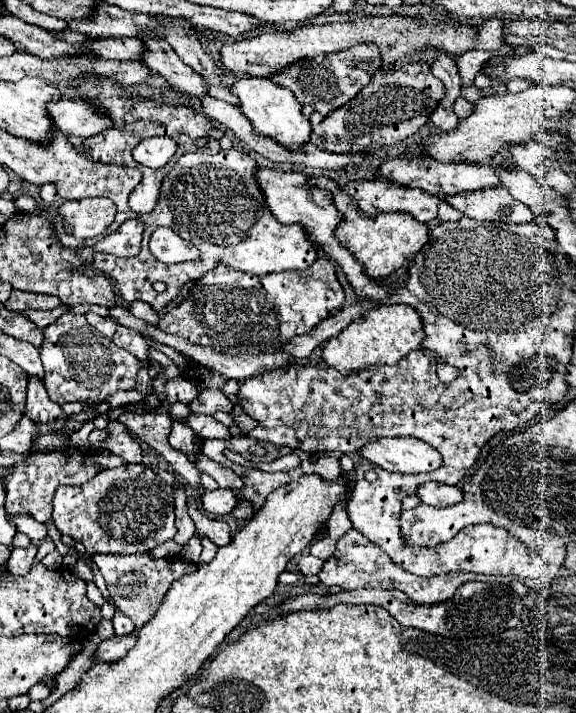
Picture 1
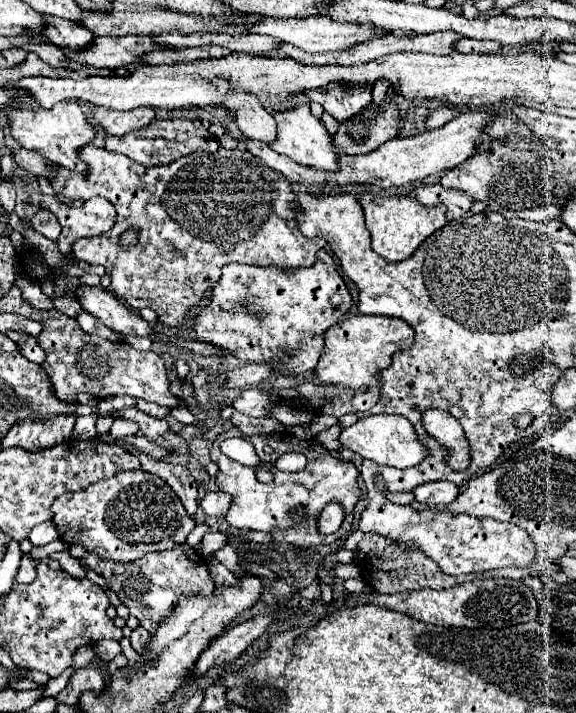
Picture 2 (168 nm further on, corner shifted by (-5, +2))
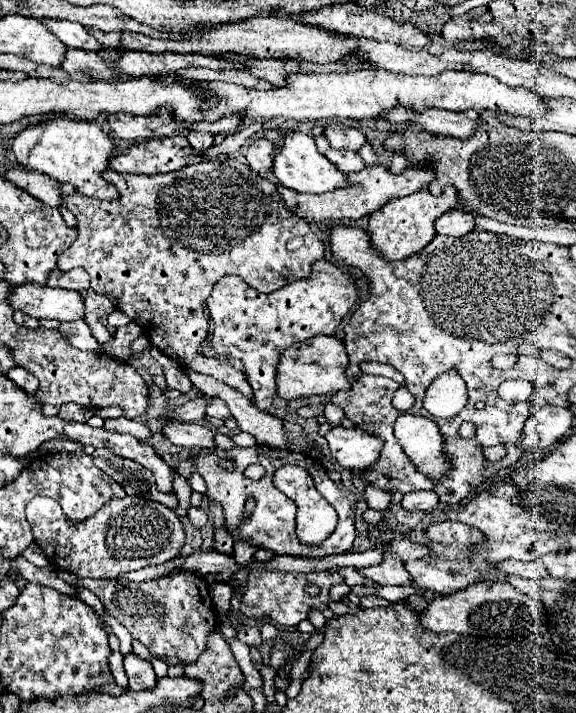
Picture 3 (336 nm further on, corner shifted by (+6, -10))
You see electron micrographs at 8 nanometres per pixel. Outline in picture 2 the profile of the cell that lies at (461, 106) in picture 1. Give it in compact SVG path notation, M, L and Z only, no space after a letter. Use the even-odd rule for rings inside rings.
M441 106L439 110L435 110L429 118L427 118L427 122L425 122L425 128L427 130L433 130L433 128L441 128L443 124L447 124L449 120L453 120L455 116L457 116L459 112L455 110L455 108L447 108L447 106Z

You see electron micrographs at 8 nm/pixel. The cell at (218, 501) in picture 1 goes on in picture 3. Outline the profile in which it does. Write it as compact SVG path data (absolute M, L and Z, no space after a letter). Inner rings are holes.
M190 506L190 508L188 508L188 518L190 518L192 526L196 526L196 528L202 528L202 526L208 524L208 514L206 514L206 510L202 510L202 508Z

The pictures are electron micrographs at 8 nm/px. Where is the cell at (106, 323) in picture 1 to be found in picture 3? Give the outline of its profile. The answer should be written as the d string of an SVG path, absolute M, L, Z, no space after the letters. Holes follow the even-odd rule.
M84 320L62 322L58 330L68 340L68 344L74 344L74 348L80 348L86 352L102 352L102 344L92 336L92 332Z

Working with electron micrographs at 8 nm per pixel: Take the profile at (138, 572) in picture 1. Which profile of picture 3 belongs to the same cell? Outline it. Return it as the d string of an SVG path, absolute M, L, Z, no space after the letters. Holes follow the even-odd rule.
M58 572L58 576L70 586L84 586L92 590L104 604L106 612L128 628L134 640L142 642L152 656L172 658L172 664L196 662L196 658L206 650L208 632L216 627L217 618L214 616L208 584L194 572L178 572L146 582L116 580L116 584L112 580L78 578L70 572Z

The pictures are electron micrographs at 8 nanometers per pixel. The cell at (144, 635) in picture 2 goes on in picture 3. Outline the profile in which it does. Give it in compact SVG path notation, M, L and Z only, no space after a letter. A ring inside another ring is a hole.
M128 652L124 656L124 670L130 680L132 690L144 690L144 688L154 688L156 684L156 674L154 668L148 660L136 656L134 652Z

